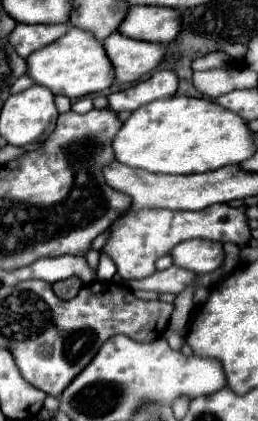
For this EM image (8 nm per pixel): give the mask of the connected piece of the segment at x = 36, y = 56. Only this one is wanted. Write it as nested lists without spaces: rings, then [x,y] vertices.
[[[70,28],[66,36],[58,38],[54,44],[32,52],[28,58],[28,76],[34,84],[48,86],[54,94],[62,94],[66,98],[82,98],[88,94],[102,92],[112,84],[112,64],[102,48],[102,44],[86,30]]]

